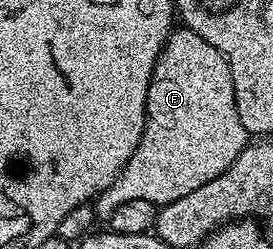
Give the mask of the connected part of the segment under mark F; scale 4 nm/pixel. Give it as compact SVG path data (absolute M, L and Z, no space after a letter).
M183 26L173 27L172 35L168 37L168 43L165 44L163 52L160 53L160 61L156 63L156 69L150 78L150 86L146 94L146 114L148 117L144 123L144 133L139 146L134 150L134 154L130 154L126 166L122 166L118 178L114 178L112 185L100 193L94 201L97 217L107 218L115 208L122 206L122 202L135 202L137 198L142 198L142 202L150 202L157 206L178 202L178 198L183 198L185 194L198 190L198 186L206 186L206 182L210 182L210 178L218 178L218 174L222 174L230 167L234 158L238 158L238 154L242 154L242 150L250 143L250 134L246 130L246 126L242 126L242 118L238 118L236 99L234 98L234 82L230 74L228 59L214 46L210 46L210 42L206 42L206 38L198 38L198 34L194 34L194 30Z

